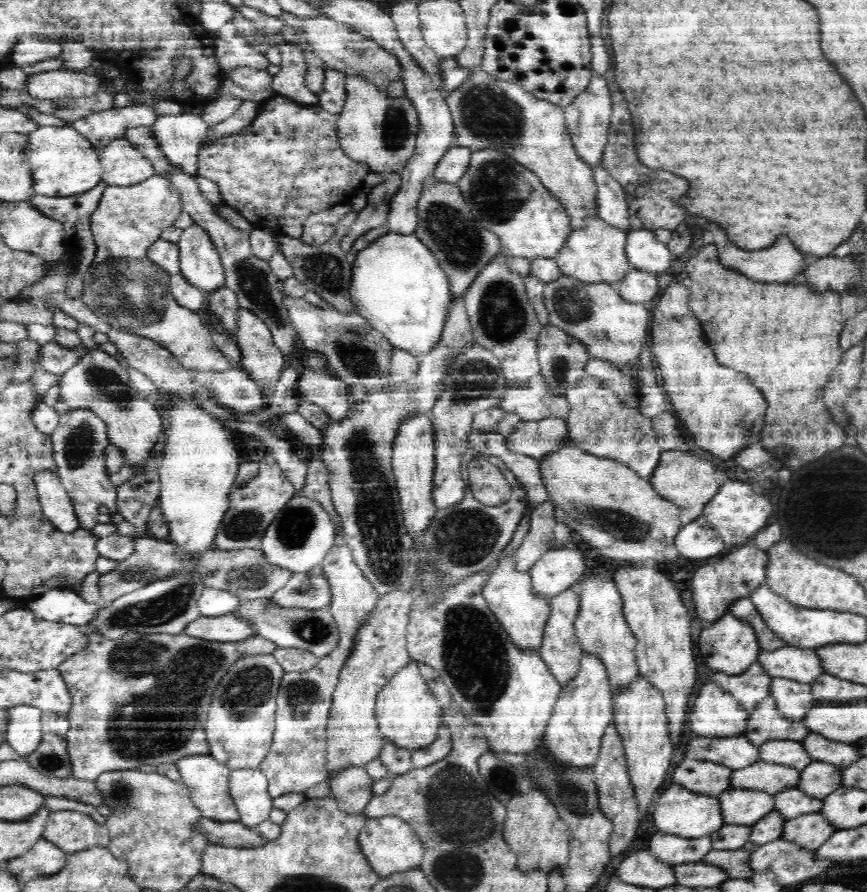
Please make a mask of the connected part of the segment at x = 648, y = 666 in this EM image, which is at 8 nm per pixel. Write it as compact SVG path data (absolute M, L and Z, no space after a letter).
M622 562L622 566L615 569L612 580L623 600L623 614L627 619L631 632L637 638L635 654L639 666L639 674L647 679L665 700L665 713L668 719L669 737L672 744L676 746L684 734L686 726L686 714L690 711L690 694L696 686L696 661L692 652L691 640L691 619L688 616L688 609L680 592L672 583L670 573L664 574L657 565L642 564L634 565Z

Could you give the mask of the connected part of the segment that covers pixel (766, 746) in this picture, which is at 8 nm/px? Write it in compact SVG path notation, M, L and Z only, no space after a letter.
M771 740L761 744L759 750L760 762L784 763L800 771L813 762L800 741Z

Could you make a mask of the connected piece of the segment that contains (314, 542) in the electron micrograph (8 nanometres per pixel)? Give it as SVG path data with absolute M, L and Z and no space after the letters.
M296 494L268 525L261 540L261 551L270 565L290 572L307 573L323 564L326 554L335 542L337 532L329 514L318 501Z

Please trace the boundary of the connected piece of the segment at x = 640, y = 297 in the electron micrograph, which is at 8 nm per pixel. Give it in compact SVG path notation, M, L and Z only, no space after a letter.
M634 269L622 281L616 282L614 286L626 302L643 305L644 302L650 302L658 296L658 278L656 276L657 274Z

